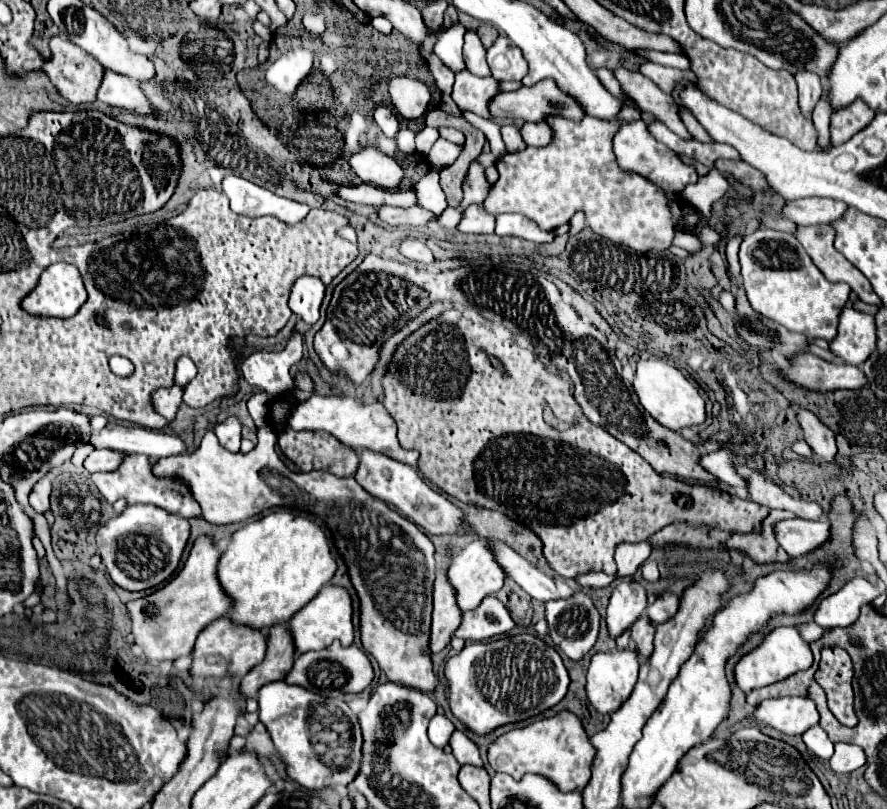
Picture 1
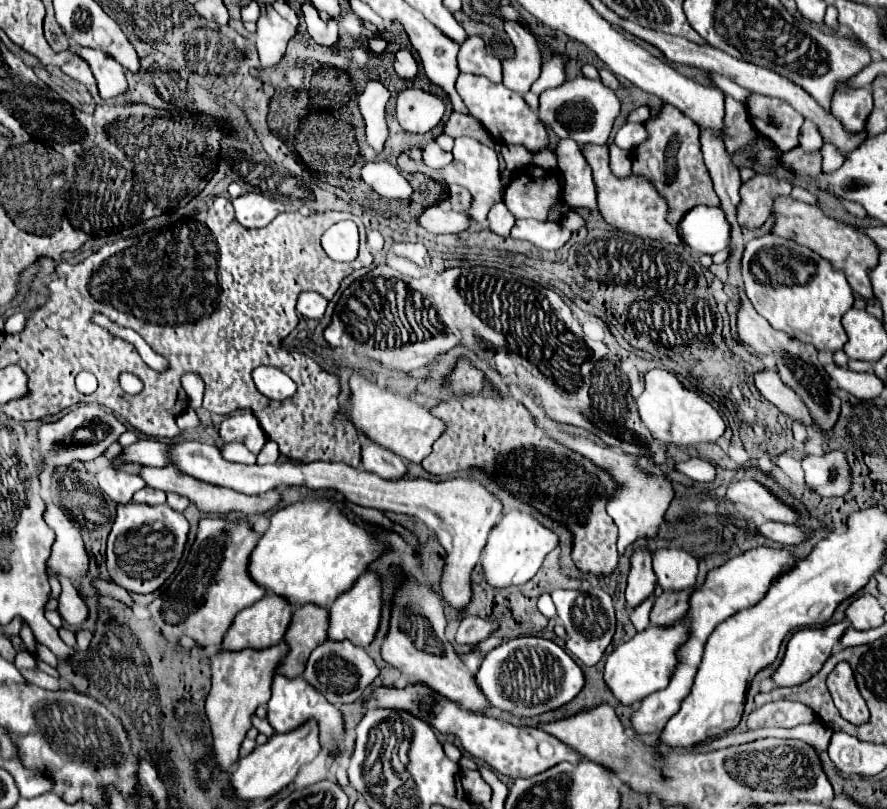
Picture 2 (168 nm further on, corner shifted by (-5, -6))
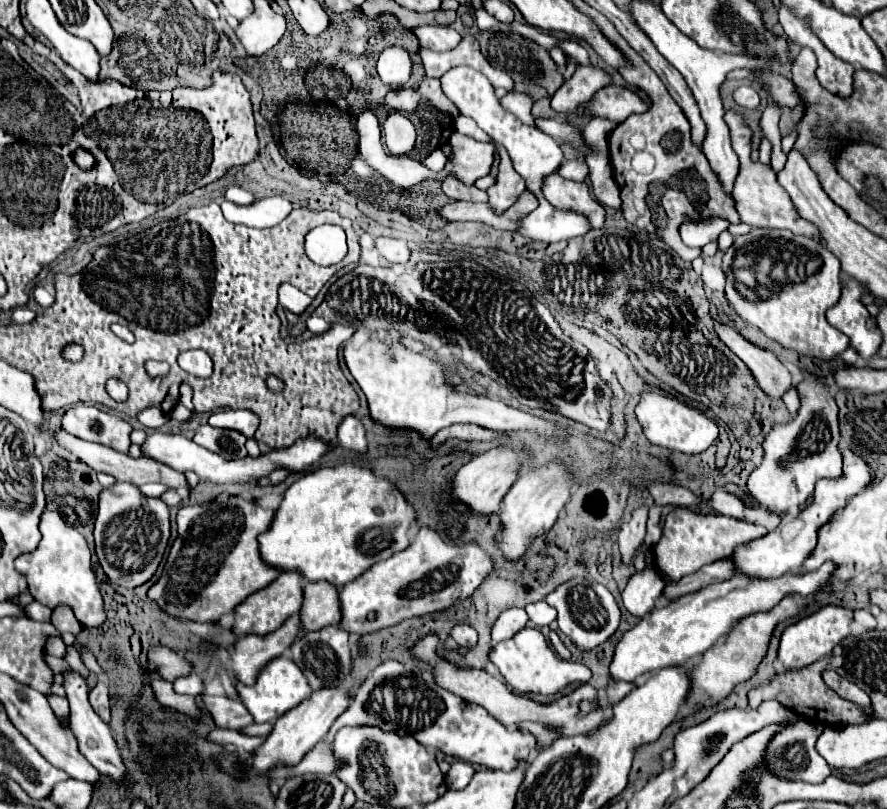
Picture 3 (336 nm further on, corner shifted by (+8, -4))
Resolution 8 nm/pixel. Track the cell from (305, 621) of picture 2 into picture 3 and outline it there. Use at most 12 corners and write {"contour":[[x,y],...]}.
{"contour":[[306,582],[300,608],[308,630],[340,624],[338,586]]}

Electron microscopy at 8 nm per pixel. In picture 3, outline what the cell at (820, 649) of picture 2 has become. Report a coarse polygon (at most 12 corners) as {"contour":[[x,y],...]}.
{"contour":[[822,606],[780,640],[786,670],[804,668],[850,634],[854,614]]}

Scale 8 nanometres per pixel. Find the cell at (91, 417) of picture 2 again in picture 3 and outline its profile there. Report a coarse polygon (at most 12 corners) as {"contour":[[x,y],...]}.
{"contour":[[94,406],[66,410],[62,428],[128,452],[132,424]]}

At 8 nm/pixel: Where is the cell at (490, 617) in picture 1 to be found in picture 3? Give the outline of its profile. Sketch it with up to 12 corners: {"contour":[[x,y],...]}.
{"contour":[[466,624],[454,626],[452,636],[460,646],[474,648],[476,630]]}

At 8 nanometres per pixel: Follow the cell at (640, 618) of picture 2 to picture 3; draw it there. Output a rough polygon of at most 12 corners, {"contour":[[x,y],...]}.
{"contour":[[650,568],[636,572],[622,592],[624,606],[644,616],[662,596],[664,580]]}

